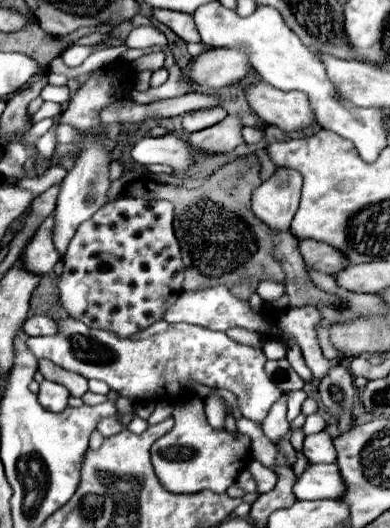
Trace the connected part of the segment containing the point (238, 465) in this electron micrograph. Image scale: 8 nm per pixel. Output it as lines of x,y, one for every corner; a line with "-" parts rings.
190,397
174,407
174,427
164,437
160,437
152,449
152,467
158,481
174,493
198,493
198,491
226,491
238,477
238,473
248,465
250,439
234,437
228,431
216,431
208,425
204,403
198,397

